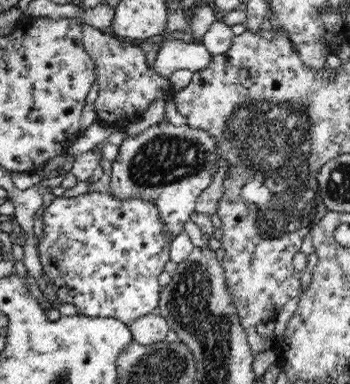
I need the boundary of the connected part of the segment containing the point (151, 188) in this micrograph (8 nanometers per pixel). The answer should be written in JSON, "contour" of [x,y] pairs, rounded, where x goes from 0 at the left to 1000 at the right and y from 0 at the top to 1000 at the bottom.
{"contour":[[[474,315],[457,318],[391,357],[357,357],[340,378],[340,401],[320,424],[311,497],[340,518],[394,513],[403,523],[429,523],[446,534],[463,573],[469,615],[477,628],[491,625],[526,604],[523,586],[554,557],[569,508],[603,482],[609,451],[631,427],[626,393],[617,365],[583,336],[549,333],[534,323],[506,328]]]}

